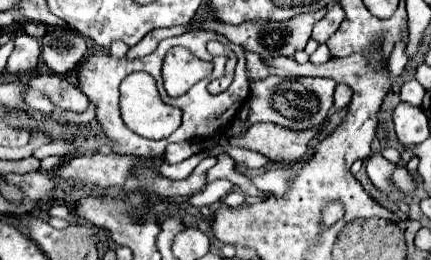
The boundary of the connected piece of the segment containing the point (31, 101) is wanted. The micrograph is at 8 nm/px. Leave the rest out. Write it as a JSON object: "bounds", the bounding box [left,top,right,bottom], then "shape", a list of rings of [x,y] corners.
{"bounds":[25,87,55,113],"shape":[[[27,87],[27,91],[25,91],[25,103],[27,103],[31,109],[39,111],[39,113],[53,113],[53,111],[55,111],[55,105],[53,105],[45,95],[37,93],[37,91],[30,87]]]}

